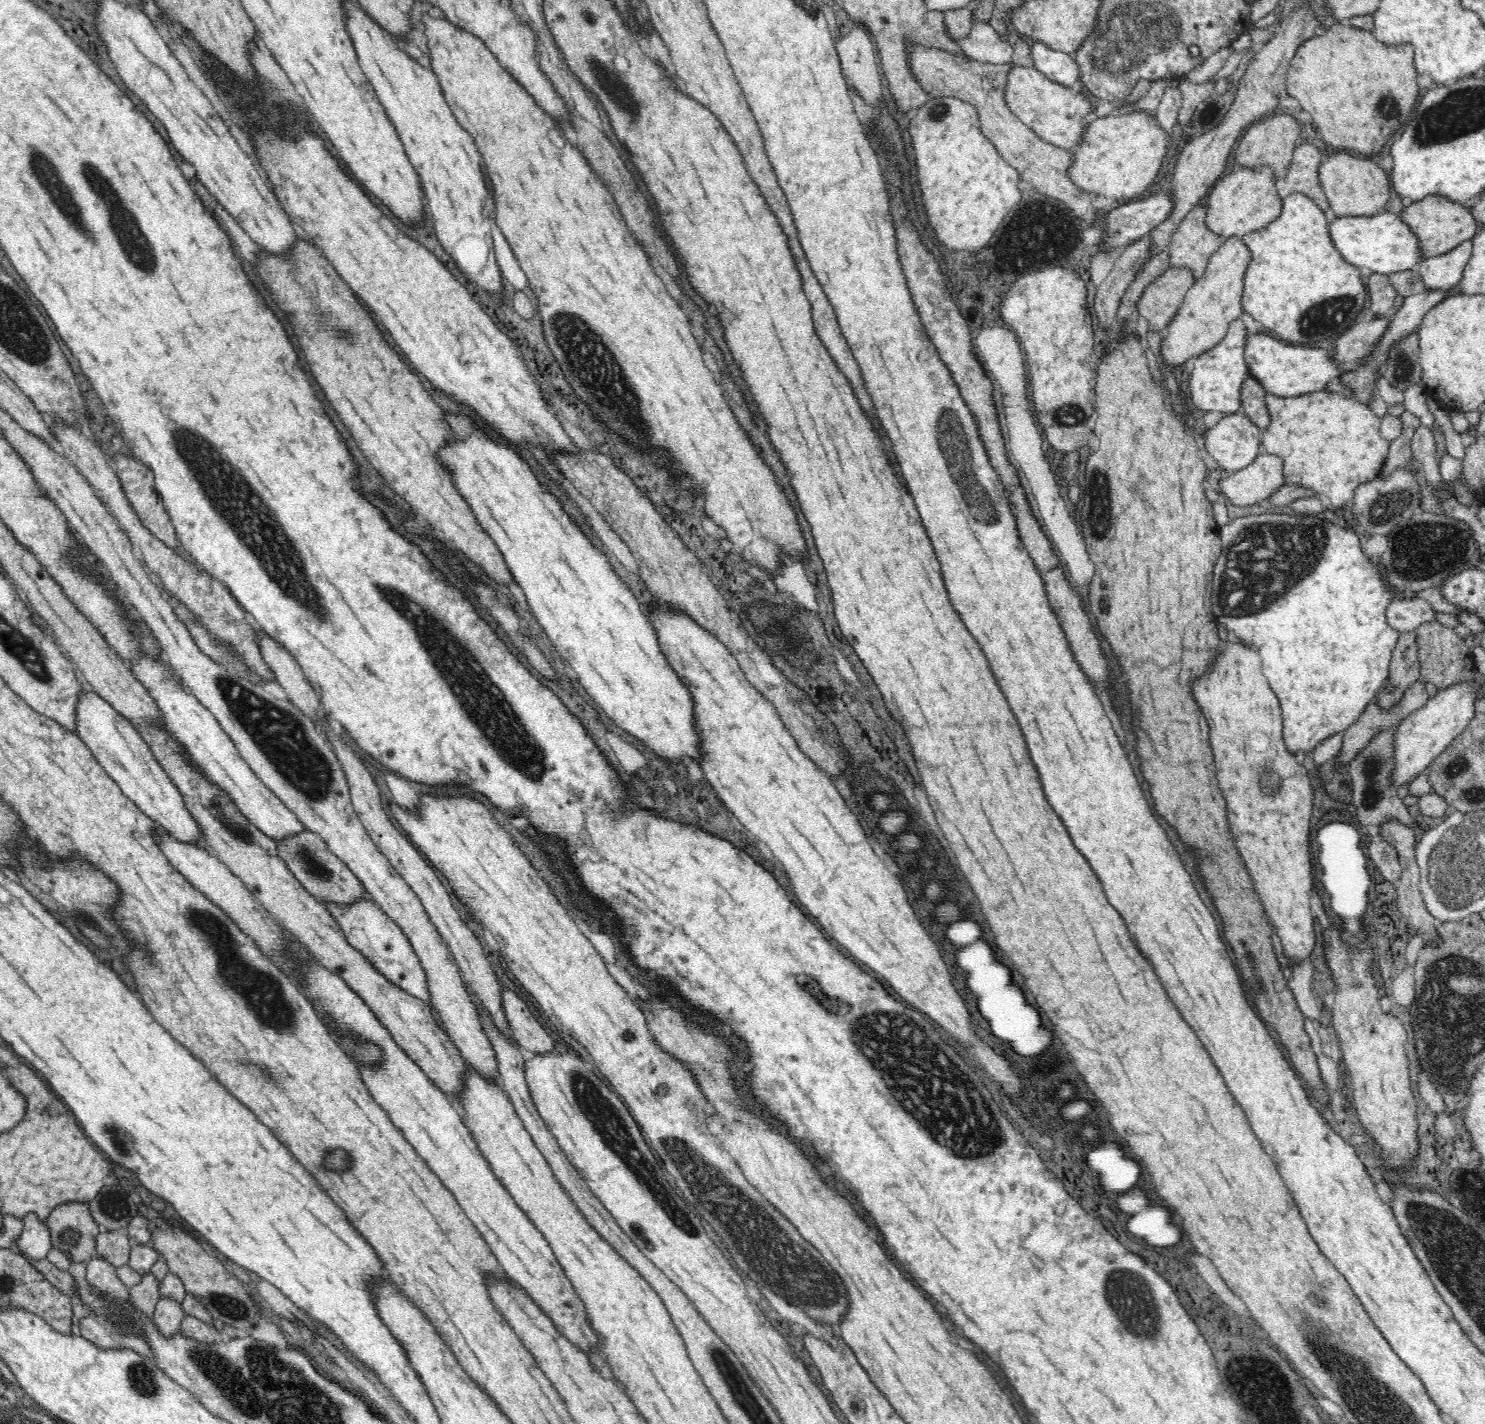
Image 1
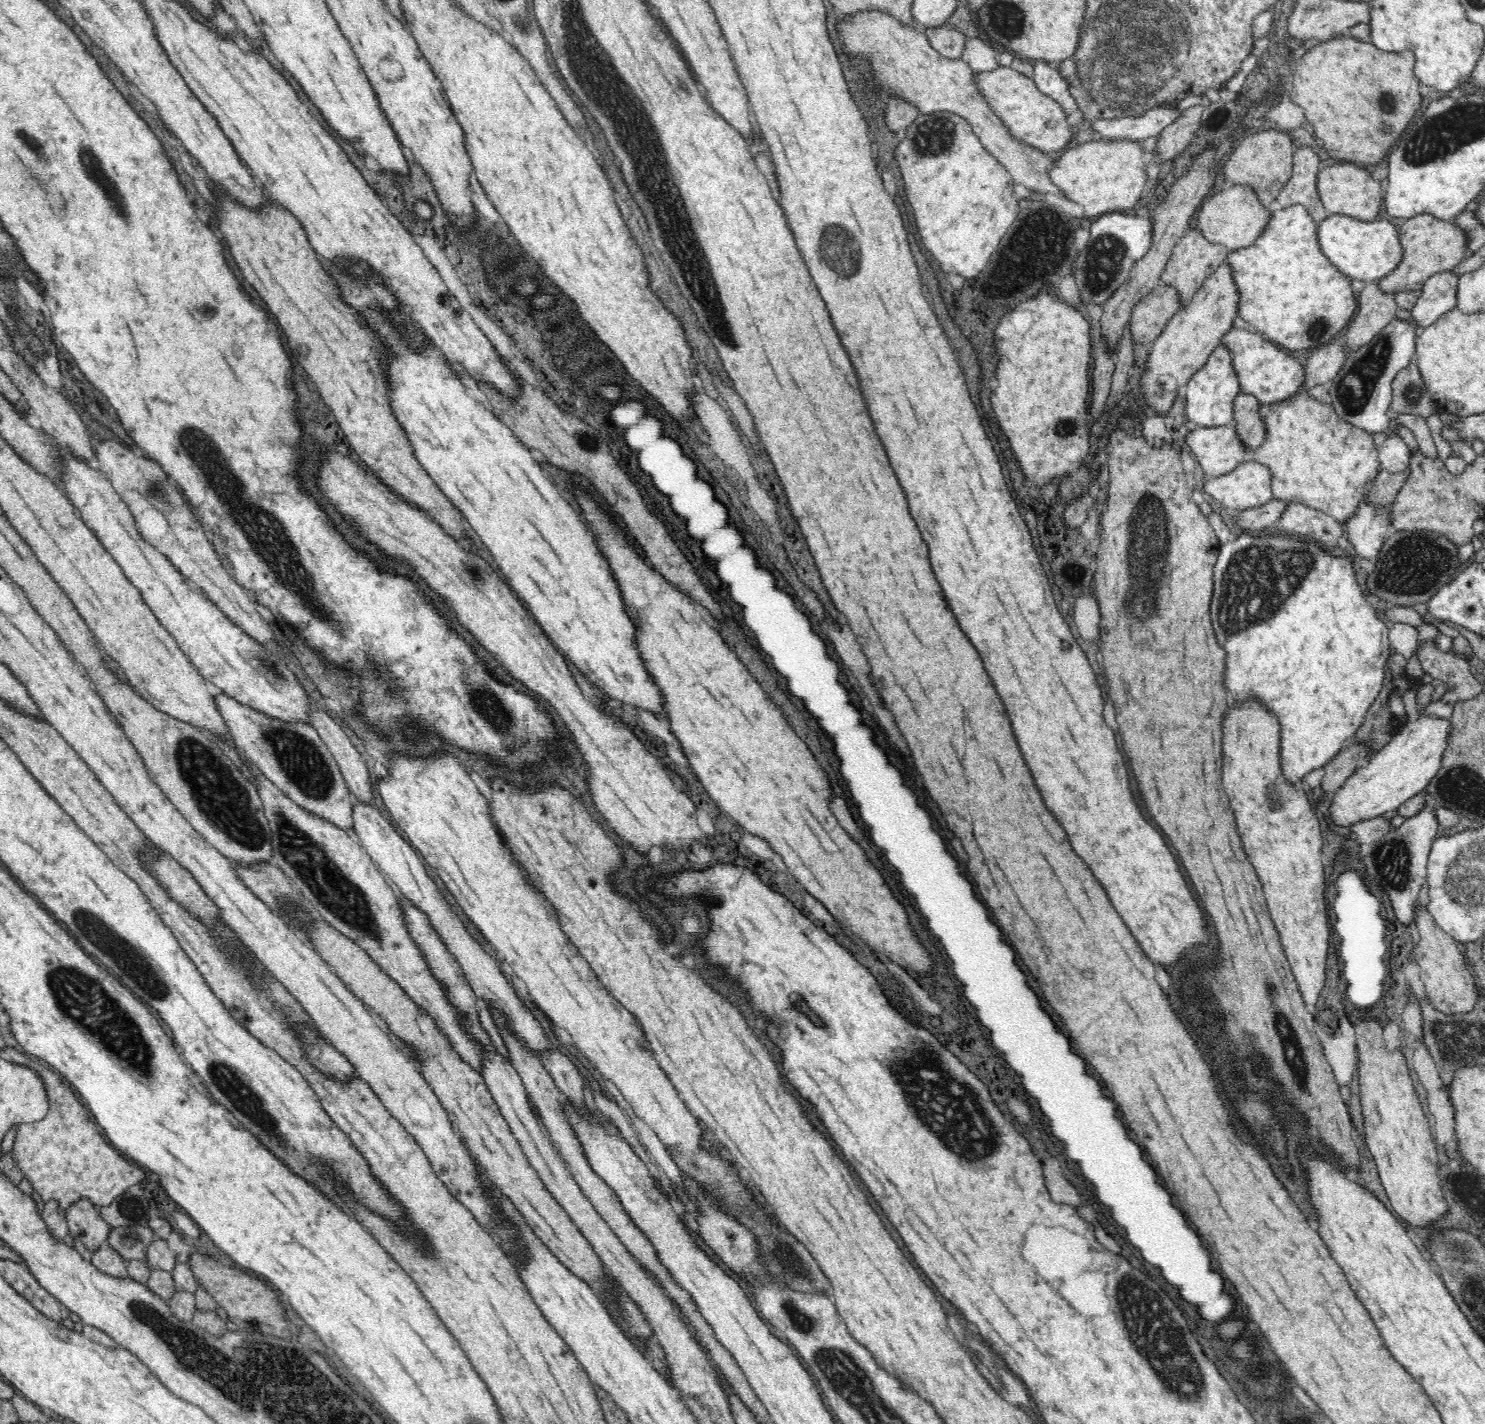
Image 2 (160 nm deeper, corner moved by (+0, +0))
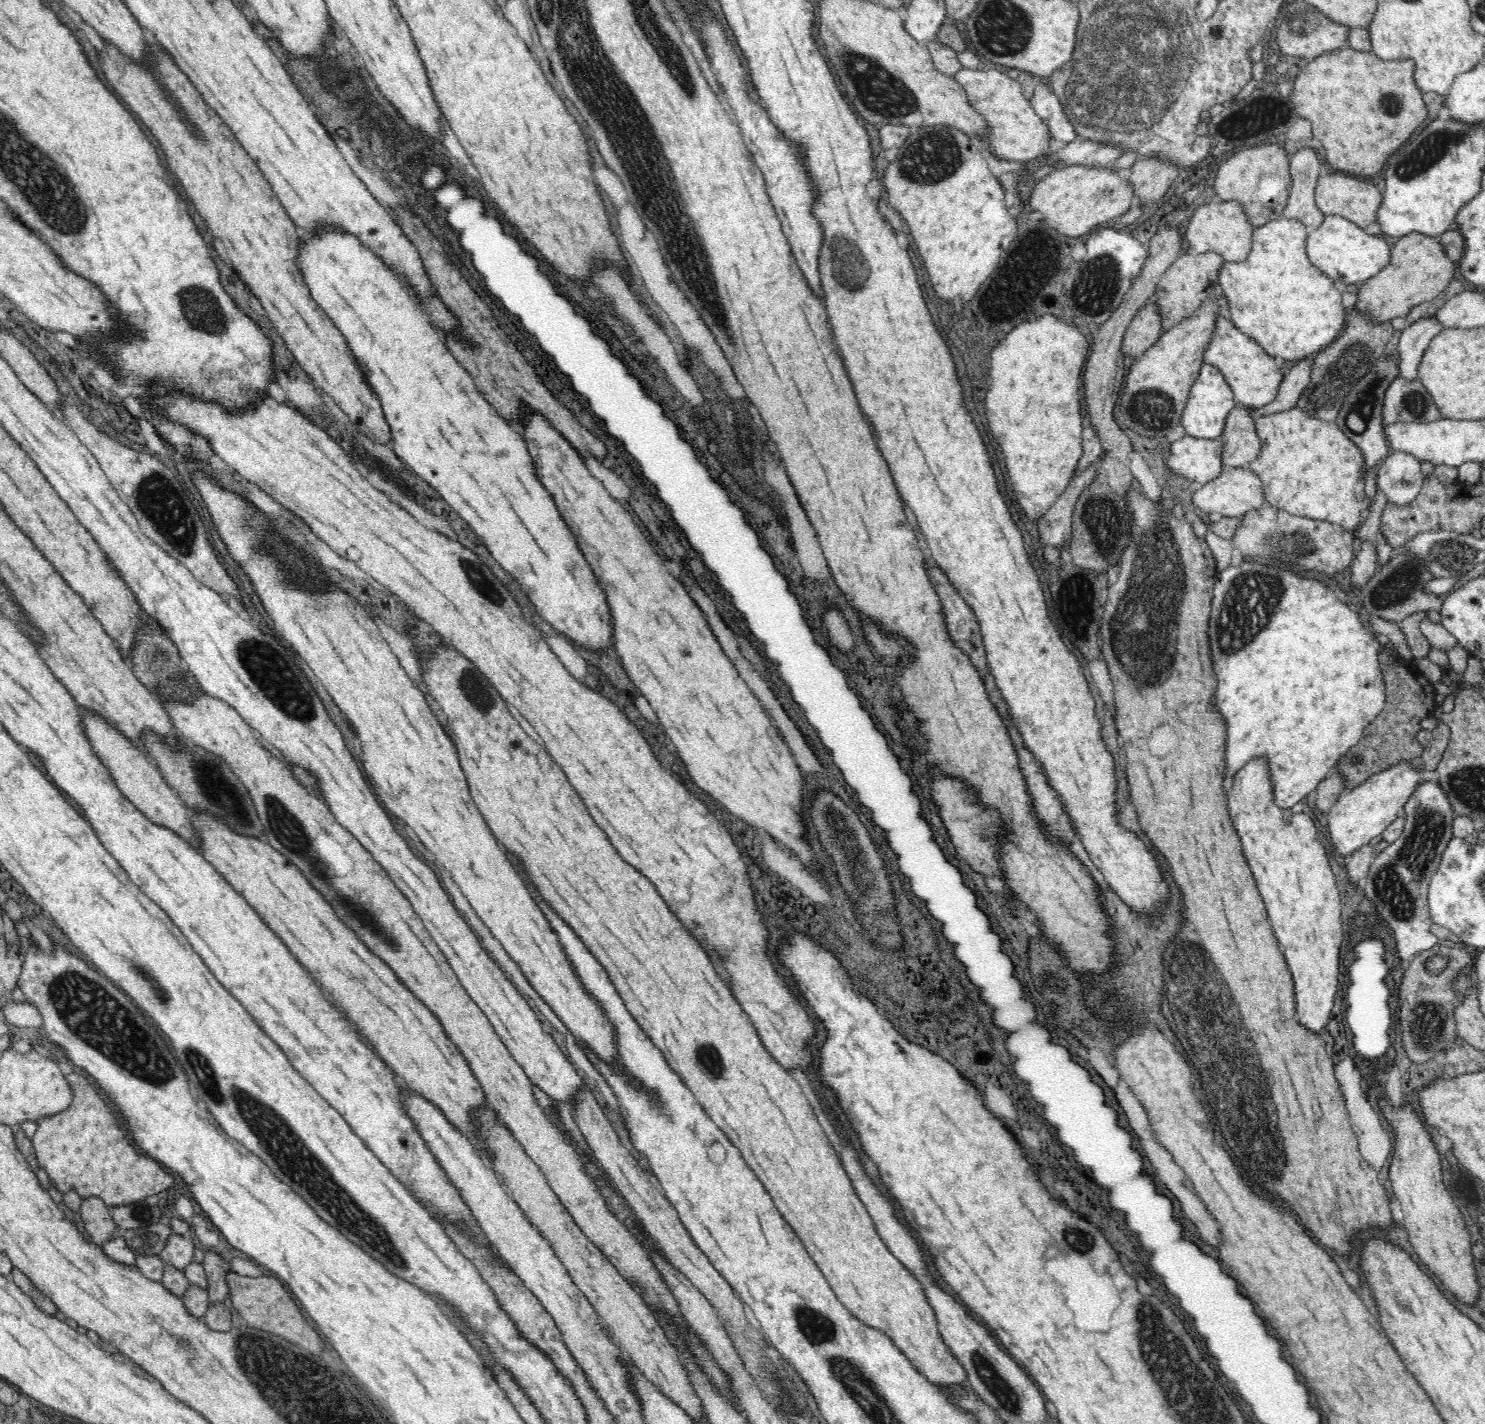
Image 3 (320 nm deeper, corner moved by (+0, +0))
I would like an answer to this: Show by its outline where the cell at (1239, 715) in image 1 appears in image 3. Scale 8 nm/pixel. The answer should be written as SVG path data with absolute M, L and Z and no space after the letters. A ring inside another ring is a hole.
M1258 755L1234 776L1228 808L1295 982L1296 1017L1308 1030L1320 1033L1330 1020L1338 990L1340 948L1344 942L1340 894L1314 822L1306 814L1294 814L1287 807L1280 807L1275 802L1273 788L1267 757Z

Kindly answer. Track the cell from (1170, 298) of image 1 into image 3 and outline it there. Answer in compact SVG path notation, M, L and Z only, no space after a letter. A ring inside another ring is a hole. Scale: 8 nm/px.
M1151 299L1137 311L1126 329L1122 343L1123 354L1136 359L1156 344L1163 332L1162 313L1158 302Z

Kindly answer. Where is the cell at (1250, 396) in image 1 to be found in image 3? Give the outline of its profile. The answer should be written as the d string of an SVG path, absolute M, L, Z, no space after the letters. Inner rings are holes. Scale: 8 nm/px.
M1234 406L1230 410L1221 439L1223 441L1222 463L1226 469L1247 467L1260 454L1261 442L1250 407L1236 409Z

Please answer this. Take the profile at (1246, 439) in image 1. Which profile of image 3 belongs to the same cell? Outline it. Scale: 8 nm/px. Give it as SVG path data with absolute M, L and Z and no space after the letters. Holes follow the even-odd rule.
M1185 435L1171 443L1166 468L1176 476L1204 485L1226 470L1222 454L1222 439Z

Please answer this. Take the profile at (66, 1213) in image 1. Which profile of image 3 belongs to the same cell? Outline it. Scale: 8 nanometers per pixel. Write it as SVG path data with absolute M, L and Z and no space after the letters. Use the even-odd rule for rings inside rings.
M86 1197L81 1203L80 1216L90 1240L99 1246L118 1232L109 1207L98 1197Z

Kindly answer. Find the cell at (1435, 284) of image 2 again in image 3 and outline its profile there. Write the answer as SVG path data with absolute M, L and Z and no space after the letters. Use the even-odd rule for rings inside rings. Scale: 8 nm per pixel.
M1436 314L1433 317L1422 315L1404 328L1397 344L1397 365L1402 378L1408 382L1418 378L1421 356L1433 336L1442 329L1442 319L1438 319Z

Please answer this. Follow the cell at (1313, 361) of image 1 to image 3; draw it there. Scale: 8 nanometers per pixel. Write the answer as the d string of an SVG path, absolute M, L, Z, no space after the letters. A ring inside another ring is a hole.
M1218 315L1214 337L1204 353L1203 362L1214 363L1222 371L1233 392L1236 402L1250 408L1260 408L1272 402L1282 384L1280 368L1274 368L1274 357L1255 341L1251 335L1244 334L1232 321Z

